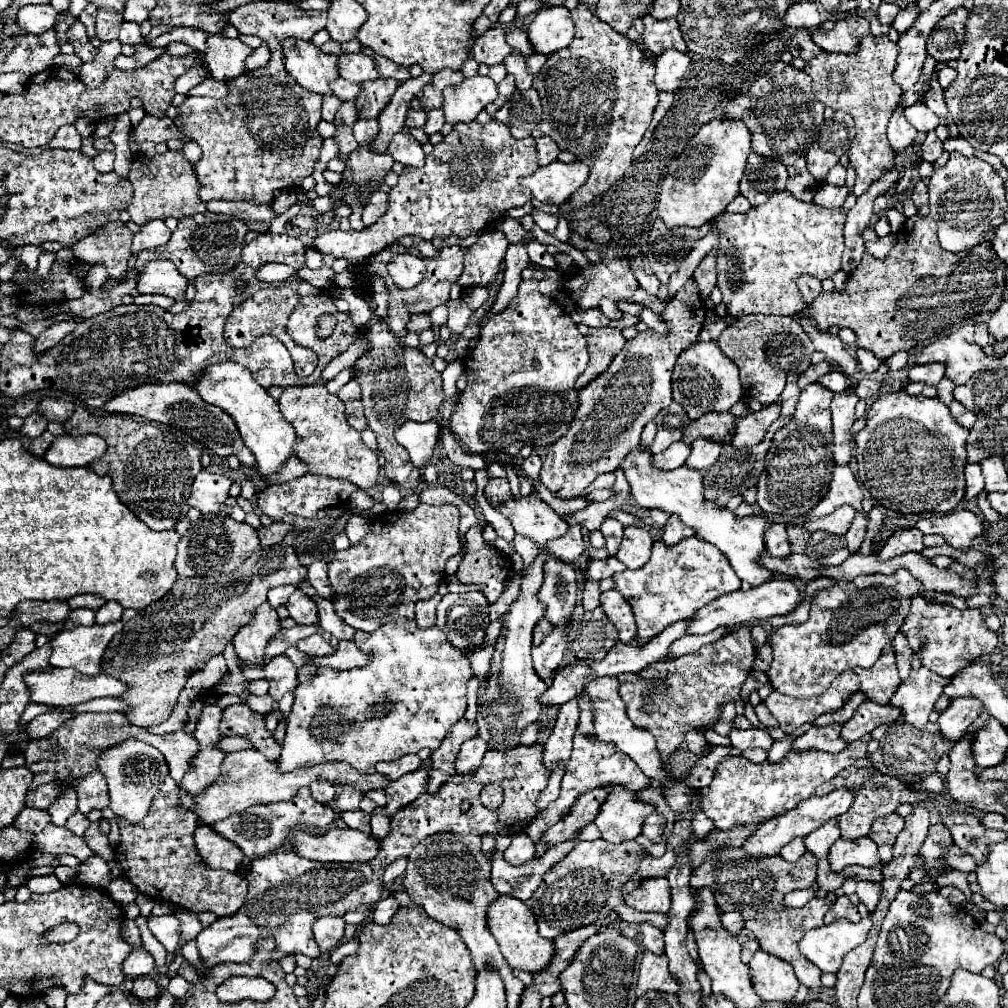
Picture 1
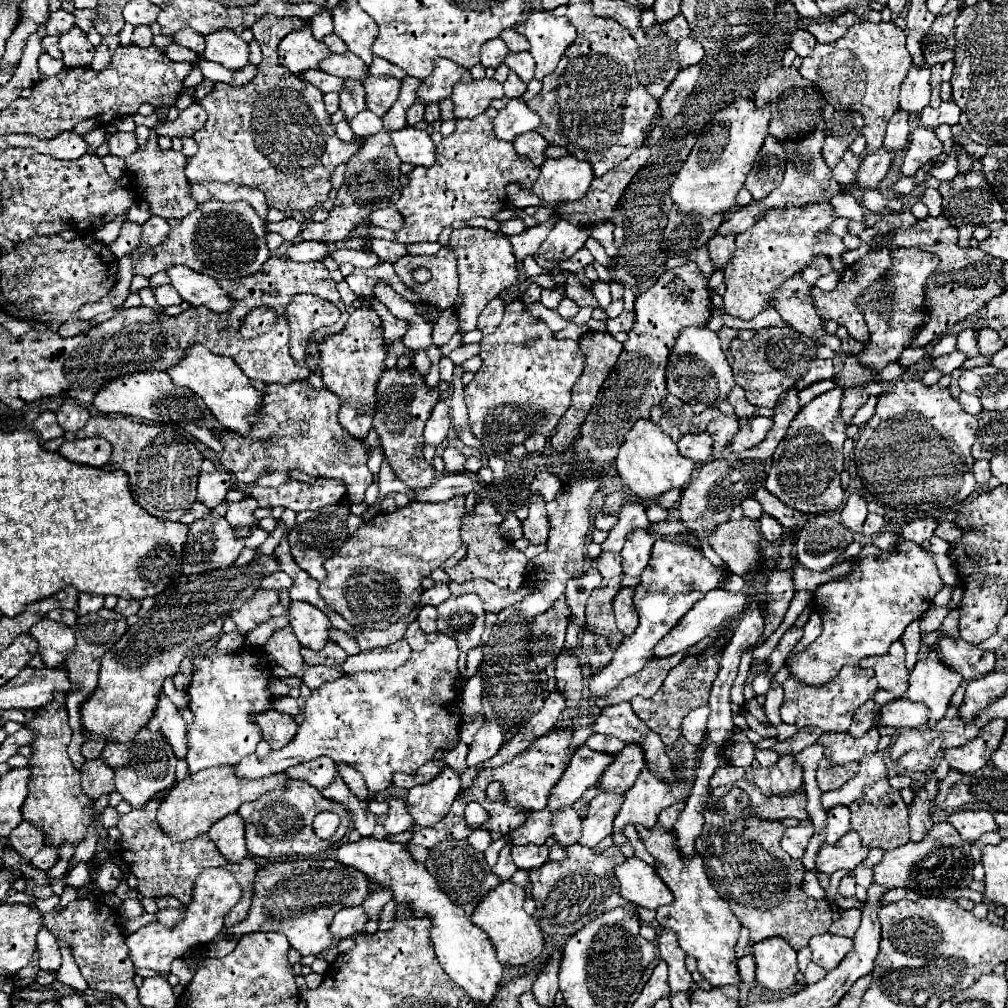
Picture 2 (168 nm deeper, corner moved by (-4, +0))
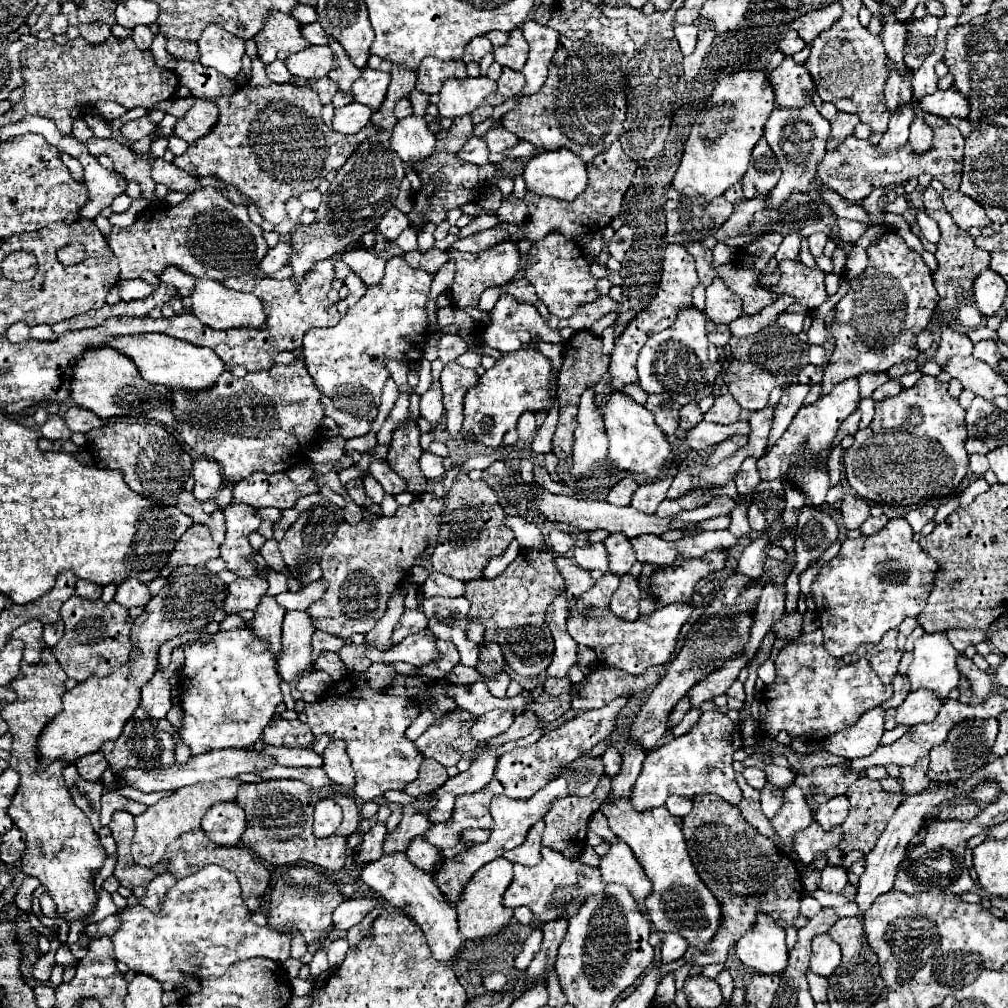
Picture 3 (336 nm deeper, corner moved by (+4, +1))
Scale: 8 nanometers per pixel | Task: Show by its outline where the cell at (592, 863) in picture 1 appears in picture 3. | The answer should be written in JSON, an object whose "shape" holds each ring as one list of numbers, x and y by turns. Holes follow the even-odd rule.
{"shape":[[542,847,542,863,536,867,524,867,524,865,514,865,514,879,510,887,504,893,504,905,506,907,520,907,526,905,532,909,534,919,540,923,554,921,558,917,574,917,582,903,586,901,586,895,590,893,602,893,606,889,606,883,600,877,598,867,584,865,578,857,562,857,562,853]]}

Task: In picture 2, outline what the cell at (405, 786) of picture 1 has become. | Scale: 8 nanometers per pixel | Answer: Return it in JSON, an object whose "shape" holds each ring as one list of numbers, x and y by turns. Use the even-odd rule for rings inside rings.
{"shape":[[390,796,388,804,390,804,390,810,388,810,386,820,384,820,386,834,394,836,394,834,400,834,400,832,408,830,410,828,410,814,408,814,408,808,406,808,404,800,398,798,398,796]]}

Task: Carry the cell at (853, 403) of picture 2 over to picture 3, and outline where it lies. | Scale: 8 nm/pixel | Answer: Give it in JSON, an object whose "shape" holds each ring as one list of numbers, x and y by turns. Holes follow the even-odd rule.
{"shape":[[864,373,858,377,858,387,860,387,860,399,866,399,872,395,874,389,878,389,882,383,888,381,886,373]]}

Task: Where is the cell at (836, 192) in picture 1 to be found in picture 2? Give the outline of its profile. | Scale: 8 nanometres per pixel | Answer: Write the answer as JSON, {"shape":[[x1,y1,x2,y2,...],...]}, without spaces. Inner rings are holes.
{"shape":[[886,148,876,150,874,154,868,154,862,162,862,170,858,172,858,184,846,186,846,190,876,188,882,182,882,178,888,174,892,164,894,164,894,154,890,154,890,150]]}

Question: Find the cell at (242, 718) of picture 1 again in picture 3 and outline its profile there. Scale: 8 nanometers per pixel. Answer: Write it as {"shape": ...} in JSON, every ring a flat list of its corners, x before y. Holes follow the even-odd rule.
{"shape":[[274,717,262,731,262,741,268,745,284,747,310,747,310,727,300,721,288,721,284,717]]}

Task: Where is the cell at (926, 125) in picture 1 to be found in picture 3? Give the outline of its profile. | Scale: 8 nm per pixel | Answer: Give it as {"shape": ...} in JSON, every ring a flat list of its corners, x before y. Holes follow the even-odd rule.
{"shape":[[954,89,948,91,936,91,934,95,928,95,920,101,920,111,928,115,938,115,938,117,966,117,968,105,966,99,956,93]]}

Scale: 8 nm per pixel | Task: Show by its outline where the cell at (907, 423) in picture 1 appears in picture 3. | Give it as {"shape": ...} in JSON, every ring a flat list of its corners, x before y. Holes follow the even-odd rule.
{"shape":[[922,375,922,379,918,379,918,383,910,389,902,389,898,395,894,397,888,397,884,401,878,401,876,403,876,415,872,419,872,423,858,431,854,435,854,445,850,449,844,451,844,467,846,467,846,479,850,483,850,487,864,499,868,501,874,501,874,503,886,503,886,505,892,505,892,507,920,507,920,505,930,505,930,503,936,503,936,501,942,501,950,495,956,493,960,481,966,477,968,473,968,453,964,449,964,443,966,443,966,425,964,425,964,409,958,405,958,401,954,397,948,395,948,385,946,383,940,383,936,377,928,377,928,375]]}

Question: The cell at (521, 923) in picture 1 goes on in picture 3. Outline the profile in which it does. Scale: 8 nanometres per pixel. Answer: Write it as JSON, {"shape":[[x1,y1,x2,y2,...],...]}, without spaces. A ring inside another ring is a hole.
{"shape":[[498,857,490,865,482,867,478,873,474,873,474,877,468,881,468,885,464,887,464,895,462,895,464,899,462,899,462,903,456,905,460,933,466,939,478,941,478,939,492,937,492,935,500,933,514,919,512,909,502,905,502,893,508,889,510,881,512,881,512,875,514,875,512,873,512,863,506,861,504,857]]}

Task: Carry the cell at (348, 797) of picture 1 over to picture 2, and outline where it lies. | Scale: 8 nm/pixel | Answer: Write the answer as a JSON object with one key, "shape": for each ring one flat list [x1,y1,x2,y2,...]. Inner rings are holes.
{"shape":[[336,764,338,766,338,774,344,778,344,782,348,784,348,788,358,794,358,798,362,800,368,800,370,794,366,790,366,784,362,782,362,774,358,774,352,766,346,766,346,764]]}

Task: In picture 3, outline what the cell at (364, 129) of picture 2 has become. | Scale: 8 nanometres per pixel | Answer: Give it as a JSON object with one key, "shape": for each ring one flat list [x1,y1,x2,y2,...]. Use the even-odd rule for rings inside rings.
{"shape":[[354,101,354,103,348,103,334,113,332,127,338,133,352,135,352,133,358,133,360,129,364,129,370,123,370,115,372,115,370,107]]}

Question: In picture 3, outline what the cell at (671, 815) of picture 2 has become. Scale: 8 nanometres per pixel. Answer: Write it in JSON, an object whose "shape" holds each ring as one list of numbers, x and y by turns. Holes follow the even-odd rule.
{"shape":[[668,797,666,809,674,817,684,817,692,809,692,799,686,799,686,797]]}

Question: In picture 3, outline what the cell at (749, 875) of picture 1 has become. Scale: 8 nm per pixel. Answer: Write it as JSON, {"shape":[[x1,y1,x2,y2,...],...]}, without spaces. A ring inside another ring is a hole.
{"shape":[[696,797,692,811,684,817,684,837,688,845,688,855,712,891,712,895,722,905,722,927,714,937,708,953,698,953,688,949,684,961,696,965,724,963,728,947,744,937,760,913,770,915,782,929,794,925,796,929,804,927,810,919,800,913,800,899,804,895,804,885,796,861,782,853,772,839,760,835,736,809,736,805,726,803,722,797]]}

